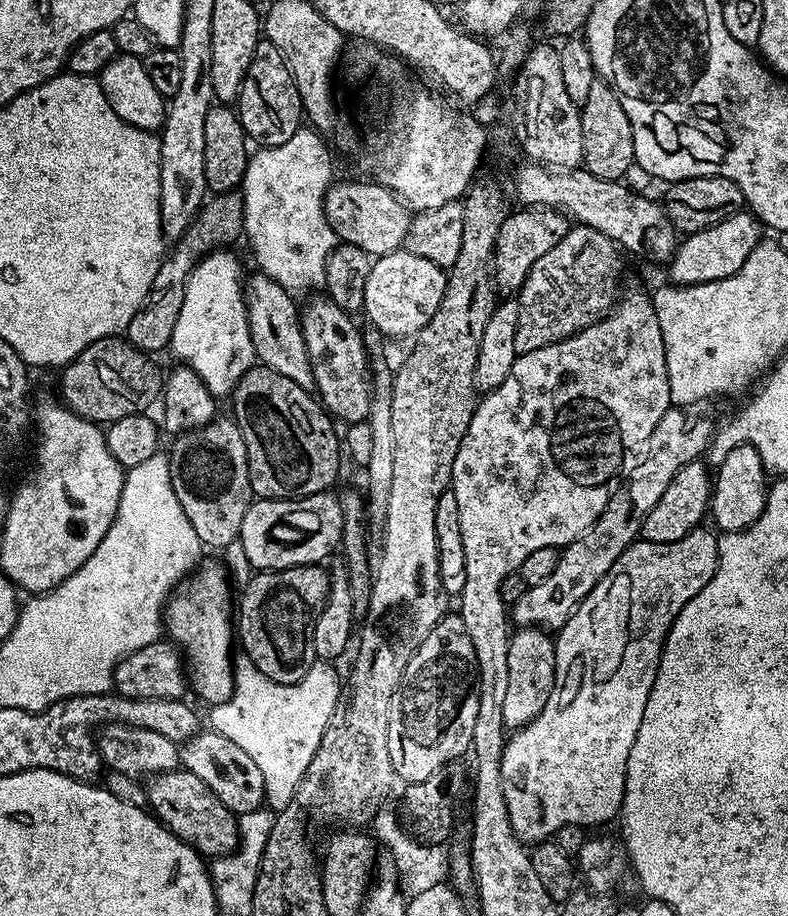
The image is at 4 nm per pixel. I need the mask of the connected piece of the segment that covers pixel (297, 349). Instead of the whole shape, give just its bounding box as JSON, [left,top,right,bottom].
[244,274,315,389]

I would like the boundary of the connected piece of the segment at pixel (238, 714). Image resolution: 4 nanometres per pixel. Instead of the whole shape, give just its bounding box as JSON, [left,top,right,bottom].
[209,652,342,811]

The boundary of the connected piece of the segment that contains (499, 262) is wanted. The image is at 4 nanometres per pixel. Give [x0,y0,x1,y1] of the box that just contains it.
[494,206,570,293]

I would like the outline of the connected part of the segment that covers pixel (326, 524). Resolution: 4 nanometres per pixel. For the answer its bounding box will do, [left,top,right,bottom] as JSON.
[239,491,342,570]

